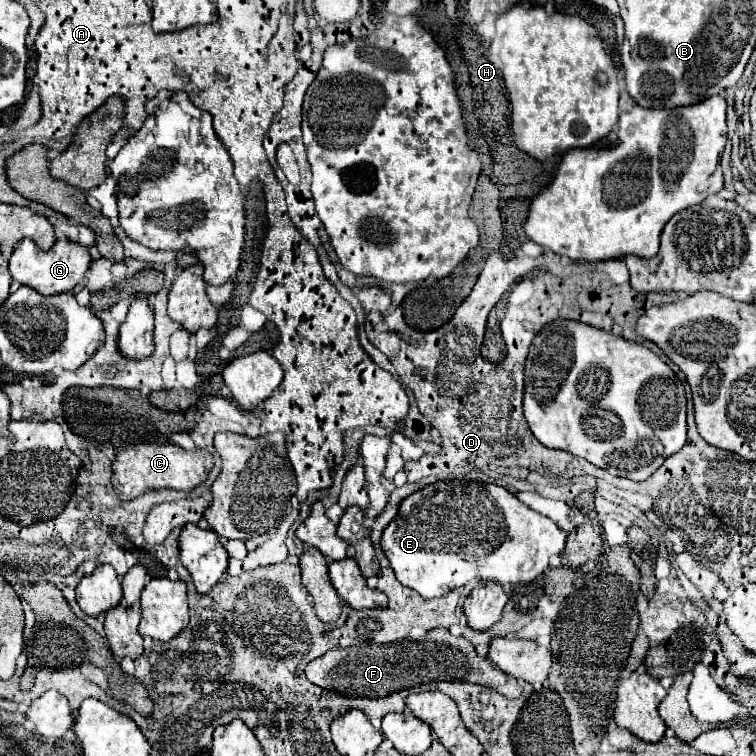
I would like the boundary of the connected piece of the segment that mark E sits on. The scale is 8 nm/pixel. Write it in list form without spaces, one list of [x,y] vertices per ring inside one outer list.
[[[439,481],[399,505],[399,515],[383,531],[381,547],[399,581],[431,599],[475,577],[501,585],[533,581],[547,569],[549,557],[563,551],[565,539],[567,535],[549,517],[523,505],[505,487],[479,481]]]

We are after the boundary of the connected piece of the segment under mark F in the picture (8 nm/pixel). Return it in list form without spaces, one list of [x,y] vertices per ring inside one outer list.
[[[435,628],[417,641],[405,639],[405,641],[395,641],[395,643],[387,643],[387,645],[355,645],[355,647],[347,647],[347,649],[331,649],[323,657],[309,661],[305,667],[305,675],[313,685],[319,685],[327,691],[335,691],[343,697],[379,699],[379,697],[387,697],[387,695],[393,695],[399,691],[417,691],[417,683],[419,683],[419,689],[421,689],[421,683],[425,683],[427,689],[433,689],[433,685],[437,685],[437,681],[455,681],[455,679],[495,689],[509,699],[519,697],[521,695],[519,681],[515,677],[509,677],[501,669],[497,669],[497,665],[493,665],[489,661],[489,657],[477,655],[475,647],[461,647],[467,643],[471,643],[471,641],[467,641],[465,637],[455,637],[445,628]]]

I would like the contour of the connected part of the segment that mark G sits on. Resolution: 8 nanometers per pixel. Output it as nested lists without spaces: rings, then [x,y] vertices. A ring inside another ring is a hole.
[[[25,237],[23,241],[19,241],[15,245],[13,255],[9,259],[11,259],[9,261],[11,277],[15,281],[19,281],[21,285],[41,291],[41,295],[57,295],[57,293],[71,291],[85,277],[85,273],[91,265],[89,247],[81,245],[77,241],[69,241],[69,239],[57,239],[49,251],[43,251],[35,245],[35,241]]]

